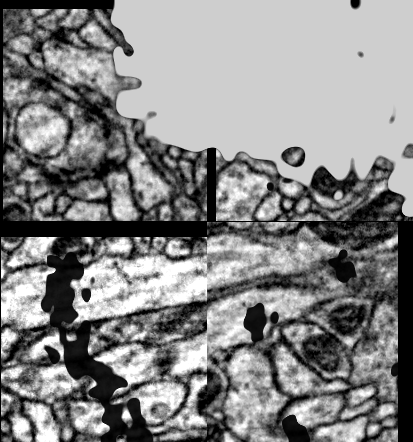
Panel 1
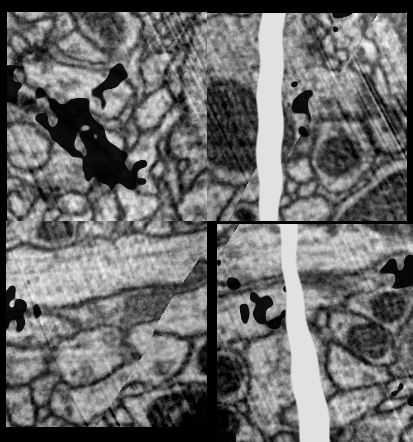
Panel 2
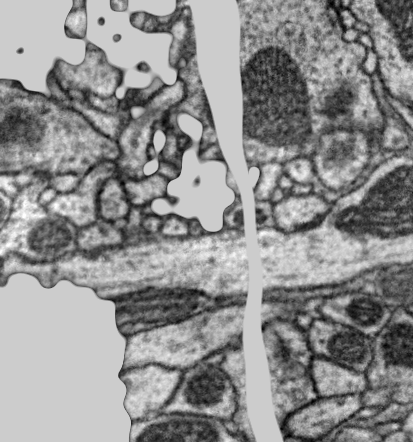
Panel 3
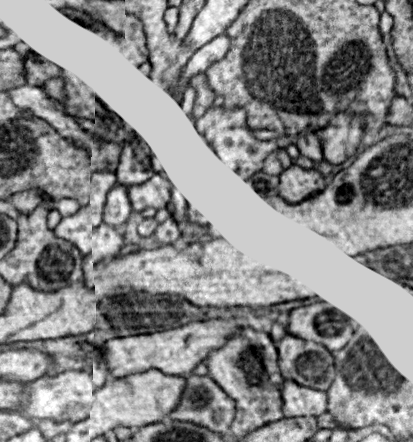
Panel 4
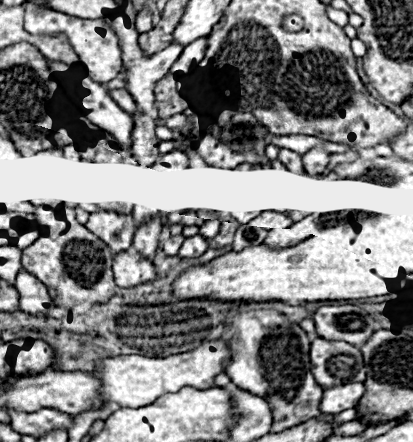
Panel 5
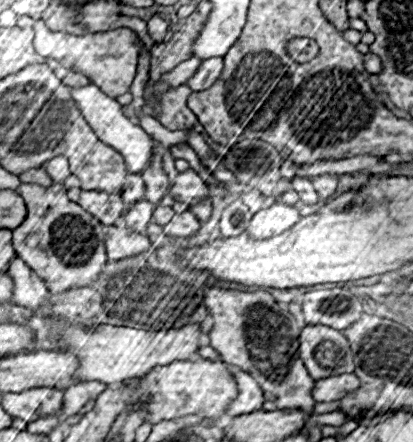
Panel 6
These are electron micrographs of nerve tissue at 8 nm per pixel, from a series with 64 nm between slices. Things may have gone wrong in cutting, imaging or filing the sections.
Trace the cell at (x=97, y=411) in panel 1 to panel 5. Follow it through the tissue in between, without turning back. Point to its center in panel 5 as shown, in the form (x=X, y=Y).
(x=192, y=416)

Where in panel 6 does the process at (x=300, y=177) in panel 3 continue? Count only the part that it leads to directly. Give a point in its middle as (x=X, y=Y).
(x=303, y=186)

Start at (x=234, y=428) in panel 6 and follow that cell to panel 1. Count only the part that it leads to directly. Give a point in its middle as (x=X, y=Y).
(x=305, y=414)

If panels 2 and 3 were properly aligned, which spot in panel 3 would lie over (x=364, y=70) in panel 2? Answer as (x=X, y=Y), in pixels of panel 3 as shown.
(x=365, y=68)

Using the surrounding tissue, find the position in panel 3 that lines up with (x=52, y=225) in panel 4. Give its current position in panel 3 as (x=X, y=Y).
(x=47, y=201)

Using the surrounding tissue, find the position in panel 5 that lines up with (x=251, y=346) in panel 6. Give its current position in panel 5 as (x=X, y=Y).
(x=262, y=365)

